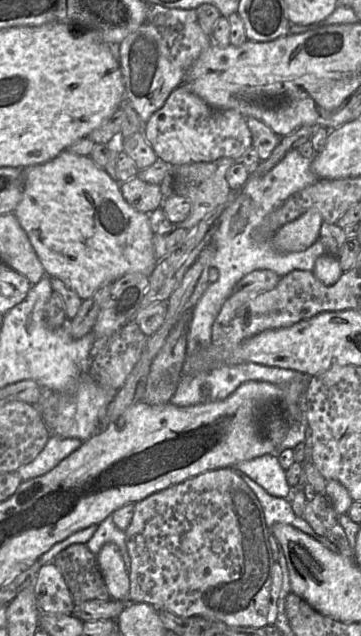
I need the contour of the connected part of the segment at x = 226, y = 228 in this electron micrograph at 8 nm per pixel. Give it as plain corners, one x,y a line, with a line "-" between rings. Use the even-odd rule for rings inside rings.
292,149
267,174
260,177
250,176
245,185
233,194
210,241
215,248
210,267
218,269
219,277
215,282
209,283
194,307
187,338
191,352
198,353
204,350
203,342
211,345
212,324
224,301
245,275
254,270
271,270
280,277
294,270
313,271
316,259
325,253
325,248
319,240
301,252
279,253
272,247
271,240
262,237
261,234
261,225
270,213
293,194
312,185
318,179
311,165
312,159
302,156
298,149

